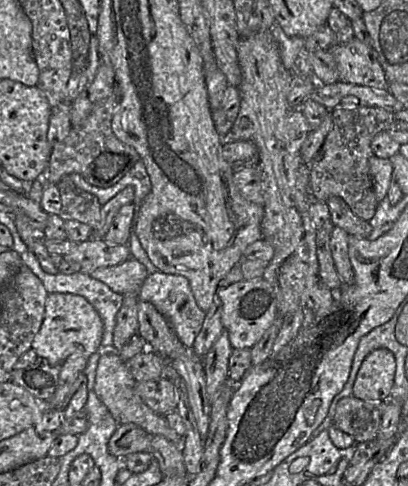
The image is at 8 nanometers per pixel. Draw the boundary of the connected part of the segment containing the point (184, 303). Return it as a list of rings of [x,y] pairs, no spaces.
[[[155,272],[148,278],[138,291],[140,300],[151,303],[167,320],[176,332],[180,341],[191,348],[199,334],[205,312],[198,306],[187,278],[174,274]]]

